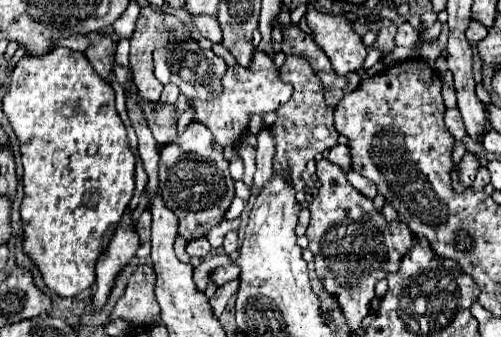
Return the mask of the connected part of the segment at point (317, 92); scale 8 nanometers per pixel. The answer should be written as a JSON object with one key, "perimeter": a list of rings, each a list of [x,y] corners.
{"perimeter":[[[287,57],[283,67],[279,69],[279,79],[293,85],[293,95],[283,107],[277,109],[277,121],[271,127],[277,149],[273,157],[273,169],[277,173],[289,173],[291,187],[295,191],[301,191],[307,187],[307,181],[303,181],[301,177],[307,161],[317,153],[335,147],[339,133],[333,127],[333,109],[323,101],[323,85],[319,85],[319,77],[311,73],[309,65],[301,57]]]}

